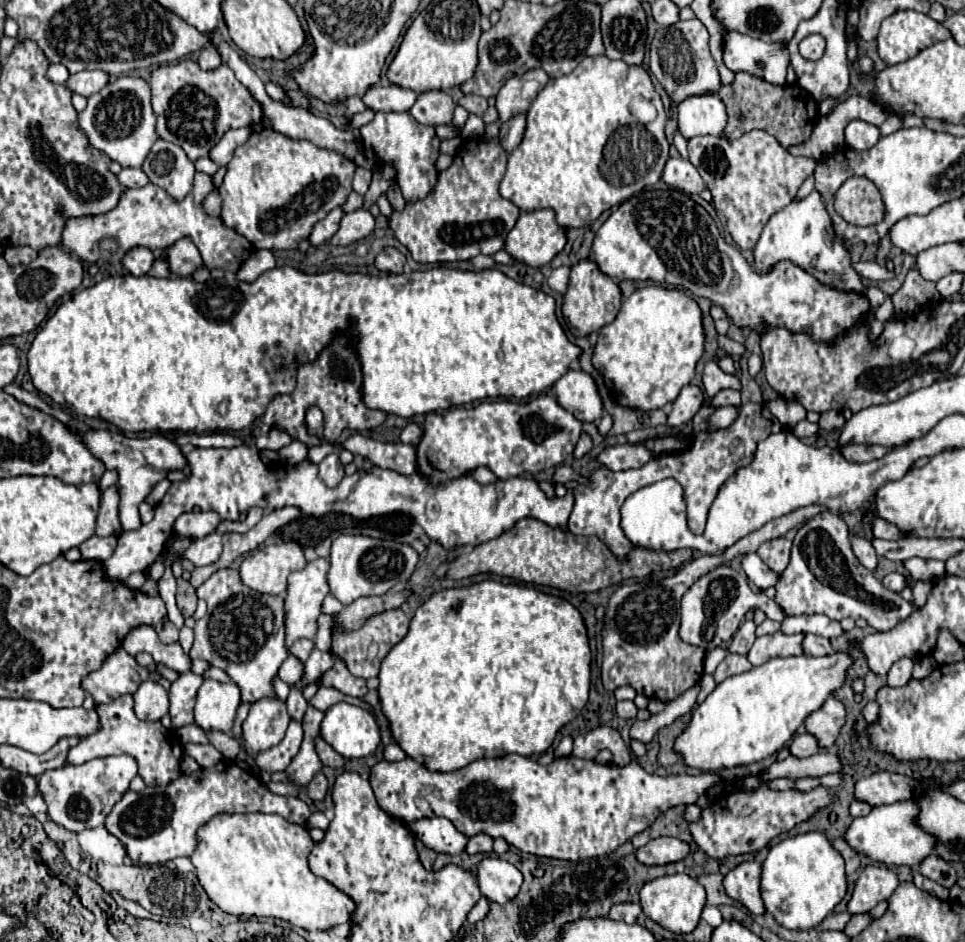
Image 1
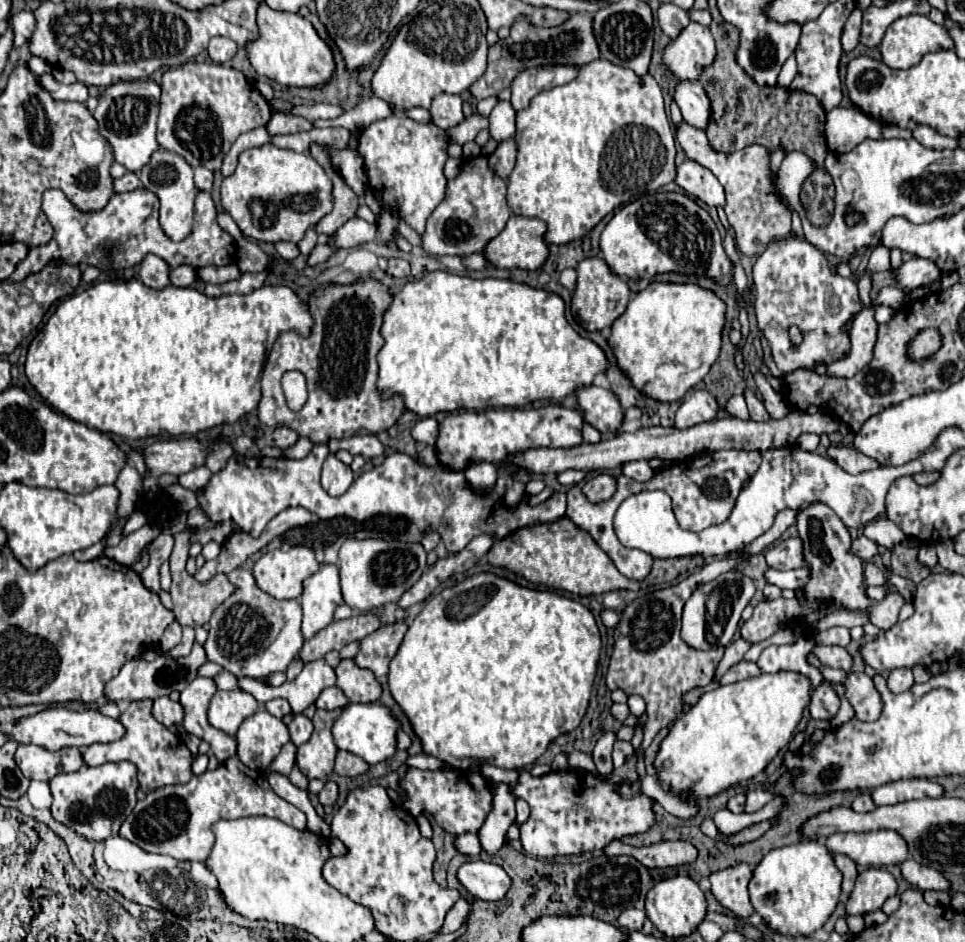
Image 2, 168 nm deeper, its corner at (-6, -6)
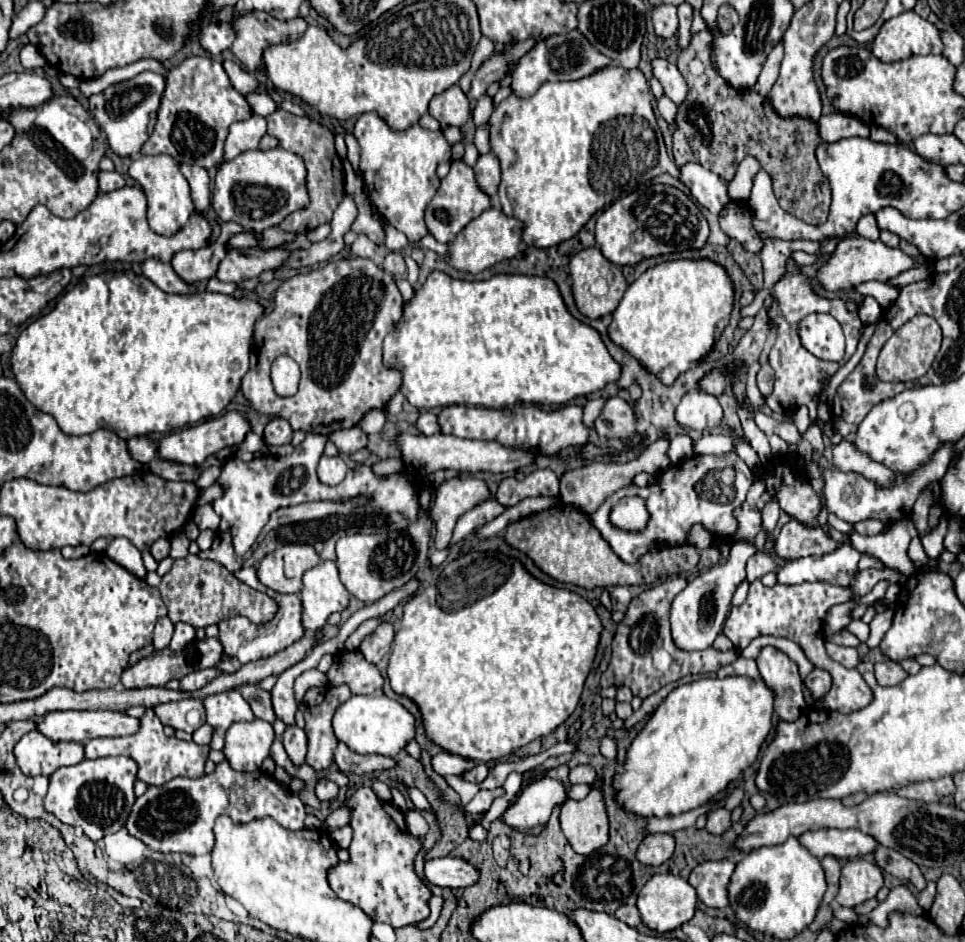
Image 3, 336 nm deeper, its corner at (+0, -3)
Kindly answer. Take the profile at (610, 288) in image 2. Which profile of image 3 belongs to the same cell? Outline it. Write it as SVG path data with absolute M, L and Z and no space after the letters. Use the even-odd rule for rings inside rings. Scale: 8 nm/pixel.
M597 246L577 252L577 254L571 258L569 268L571 268L571 280L573 280L573 282L571 282L571 292L573 292L573 298L575 298L575 304L577 304L579 312L581 312L583 316L591 318L591 320L597 320L597 318L603 318L603 316L613 314L613 310L617 308L617 304L621 302L621 298L623 298L623 294L625 294L625 290L627 290L627 282L625 282L625 278L623 278L623 272L621 272L615 264L611 264L611 262L599 252Z

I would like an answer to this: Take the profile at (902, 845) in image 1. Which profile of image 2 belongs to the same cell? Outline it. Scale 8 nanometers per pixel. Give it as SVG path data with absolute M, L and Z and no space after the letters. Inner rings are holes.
M869 831L869 833L835 833L825 841L831 855L847 855L861 867L883 867L883 865L899 865L903 863L907 853L907 843L895 831Z

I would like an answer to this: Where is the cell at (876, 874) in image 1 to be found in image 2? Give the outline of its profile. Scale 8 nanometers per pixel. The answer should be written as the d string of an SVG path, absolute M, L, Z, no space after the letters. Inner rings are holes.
M869 867L857 875L855 887L847 901L849 915L865 915L881 909L885 899L897 893L893 875L883 867Z

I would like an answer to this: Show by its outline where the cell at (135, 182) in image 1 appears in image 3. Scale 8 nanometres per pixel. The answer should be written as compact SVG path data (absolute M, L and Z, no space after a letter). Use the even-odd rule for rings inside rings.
M101 172L99 174L99 190L101 192L111 192L117 188L123 188L125 180L119 172Z

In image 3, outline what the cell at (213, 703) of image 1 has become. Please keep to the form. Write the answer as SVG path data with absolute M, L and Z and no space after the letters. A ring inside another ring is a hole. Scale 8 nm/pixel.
M237 690L205 696L203 706L207 710L207 724L219 730L227 730L233 722L241 722L241 720L247 722L255 718L251 706Z

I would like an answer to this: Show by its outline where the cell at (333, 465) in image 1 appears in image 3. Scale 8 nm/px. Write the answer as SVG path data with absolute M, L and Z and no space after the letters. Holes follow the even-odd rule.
M321 456L319 468L317 468L317 476L319 476L319 480L321 480L323 484L327 484L327 486L337 486L337 484L341 484L341 482L345 480L347 470L349 470L347 464L345 464L339 456L335 456L335 458L331 458L331 456Z

